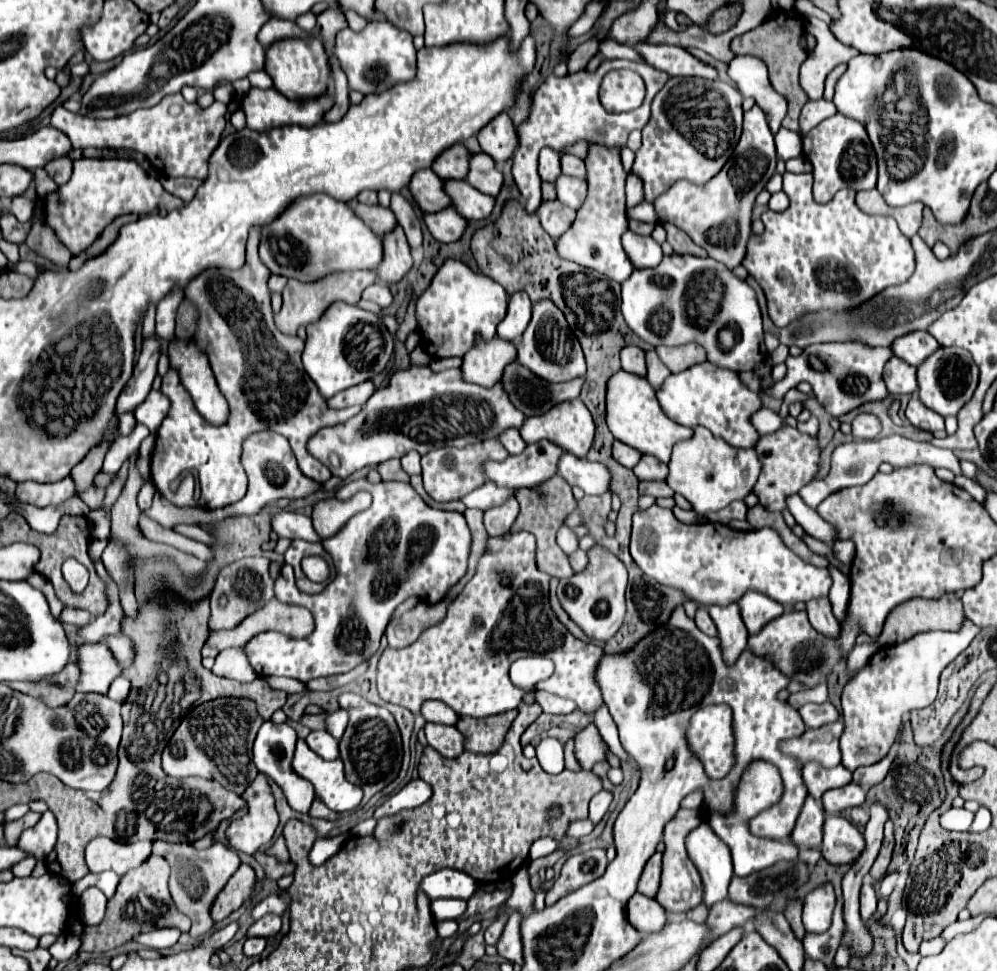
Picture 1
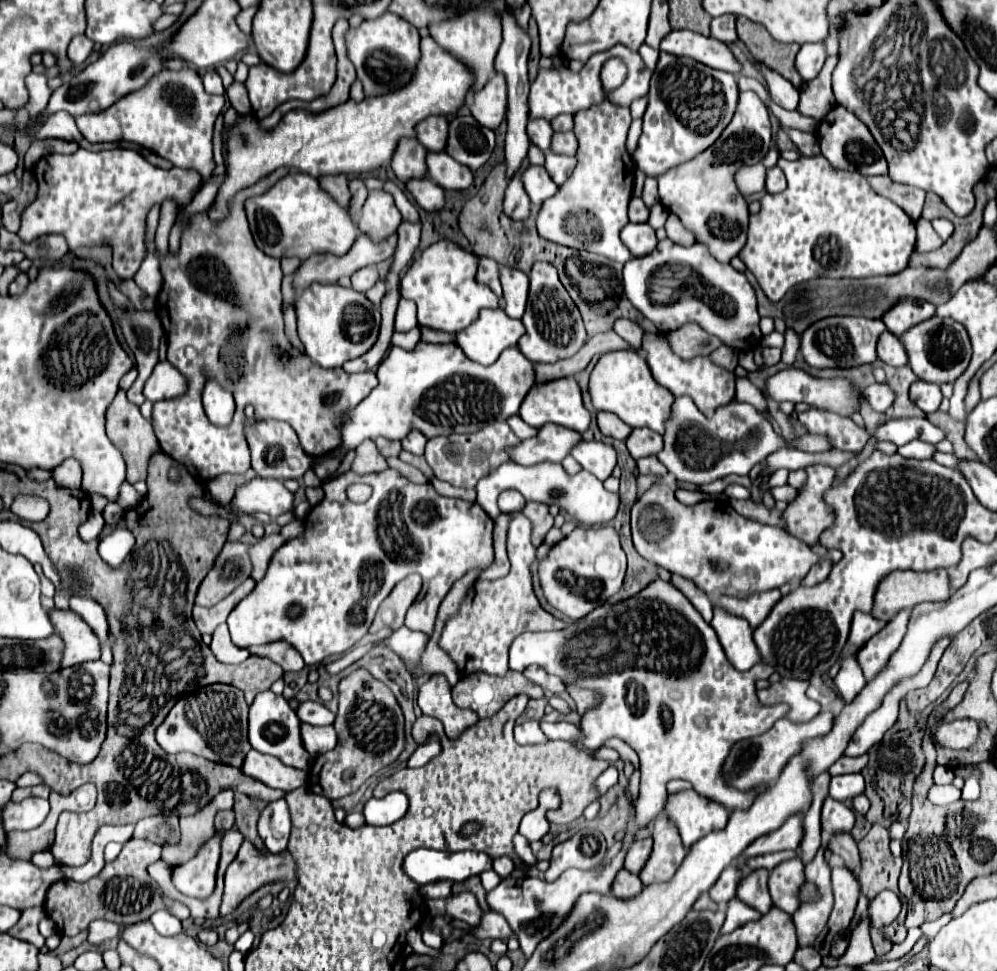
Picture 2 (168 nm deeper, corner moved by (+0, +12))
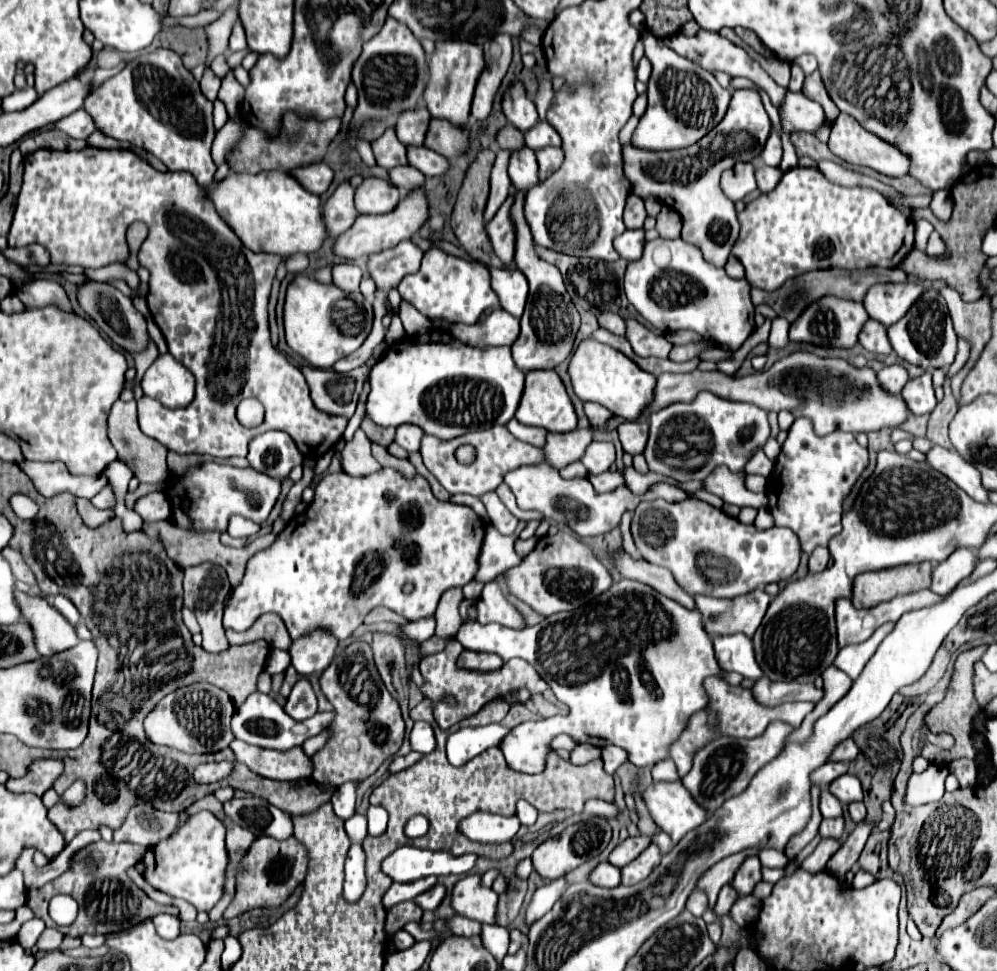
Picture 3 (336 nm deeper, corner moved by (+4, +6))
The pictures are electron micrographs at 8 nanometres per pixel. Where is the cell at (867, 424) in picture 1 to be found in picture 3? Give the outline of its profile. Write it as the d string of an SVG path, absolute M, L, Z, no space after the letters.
M886 365L878 371L878 379L882 383L882 387L890 393L900 393L902 387L906 385L906 381L910 379L908 377L908 371L902 367L902 365Z

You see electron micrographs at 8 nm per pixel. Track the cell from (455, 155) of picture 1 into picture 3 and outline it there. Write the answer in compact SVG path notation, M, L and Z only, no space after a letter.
M418 107L414 111L402 111L402 115L398 115L396 127L394 127L398 141L402 141L404 145L408 145L408 143L424 145L428 121L430 121L430 113L426 111L426 107Z

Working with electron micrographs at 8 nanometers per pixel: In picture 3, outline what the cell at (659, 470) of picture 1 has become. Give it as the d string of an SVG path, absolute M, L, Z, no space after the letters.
M640 419L640 421L620 423L618 433L620 433L620 441L622 441L624 451L630 455L638 455L644 451L646 441L648 441L648 421Z

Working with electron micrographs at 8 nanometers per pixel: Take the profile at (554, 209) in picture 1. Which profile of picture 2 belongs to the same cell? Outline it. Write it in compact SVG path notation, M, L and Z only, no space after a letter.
M530 165L524 175L522 175L522 181L524 181L524 189L530 197L530 201L540 207L542 201L554 197L554 193L558 193L558 187L554 185L554 181L550 179L550 175L546 173L544 167L536 167L536 165Z

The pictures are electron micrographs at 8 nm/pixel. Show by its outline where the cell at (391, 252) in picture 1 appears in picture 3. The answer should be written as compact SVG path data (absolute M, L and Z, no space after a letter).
M366 177L354 195L354 203L360 213L388 213L398 205L398 201L398 187L380 177Z

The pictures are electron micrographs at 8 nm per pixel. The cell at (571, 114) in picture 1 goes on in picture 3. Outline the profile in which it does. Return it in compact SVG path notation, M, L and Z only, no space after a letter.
M512 195L504 201L504 205L498 209L494 219L486 225L486 233L490 233L490 243L494 253L504 265L510 265L514 261L514 223L510 219L510 205L512 205Z

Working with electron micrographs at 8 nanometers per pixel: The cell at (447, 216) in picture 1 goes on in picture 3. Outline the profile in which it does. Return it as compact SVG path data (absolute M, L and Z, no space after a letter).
M408 165L408 167L394 167L394 169L388 171L388 175L390 175L390 181L402 191L412 191L412 189L422 187L426 183L426 177L412 165Z

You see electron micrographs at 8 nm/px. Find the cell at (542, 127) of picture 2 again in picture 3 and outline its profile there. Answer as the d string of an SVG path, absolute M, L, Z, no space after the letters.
M514 81L504 97L502 97L502 111L506 119L520 131L528 131L538 123L538 113L534 101L526 95L526 87L520 81Z

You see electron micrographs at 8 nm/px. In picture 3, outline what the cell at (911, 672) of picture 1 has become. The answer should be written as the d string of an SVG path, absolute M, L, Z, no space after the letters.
M846 739L846 743L838 743L838 747L834 747L834 751L830 753L830 761L844 761L850 763L854 761L858 755L858 747L852 739Z

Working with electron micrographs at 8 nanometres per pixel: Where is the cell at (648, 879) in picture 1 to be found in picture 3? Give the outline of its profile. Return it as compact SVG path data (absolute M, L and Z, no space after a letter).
M638 835L638 837L628 837L624 841L620 841L612 853L608 855L608 861L616 867L624 867L628 865L632 859L636 859L646 847L650 845L650 837L646 835Z

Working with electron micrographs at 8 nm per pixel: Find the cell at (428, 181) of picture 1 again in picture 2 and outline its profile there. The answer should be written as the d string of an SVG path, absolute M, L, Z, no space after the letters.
M402 139L398 143L398 149L392 157L390 167L394 169L396 177L404 183L408 183L410 179L424 179L428 175L426 155L428 155L428 151L422 149L422 145L418 141Z

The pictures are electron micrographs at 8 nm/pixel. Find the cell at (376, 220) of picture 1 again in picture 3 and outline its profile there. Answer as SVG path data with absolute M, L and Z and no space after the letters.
M322 161L320 163L310 163L306 167L294 167L288 173L294 179L298 179L298 183L306 191L310 191L314 195L322 195L328 189L328 185L332 183L332 177L334 177L332 169L326 163L322 163Z

